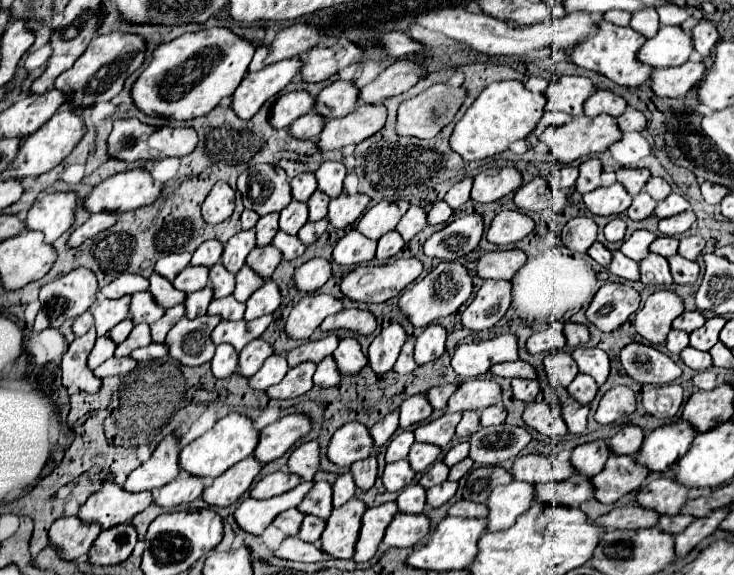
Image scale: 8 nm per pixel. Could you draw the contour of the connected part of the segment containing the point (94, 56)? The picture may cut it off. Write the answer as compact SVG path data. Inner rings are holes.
M111 32L91 40L89 48L77 58L77 62L55 78L55 88L63 90L75 106L95 106L111 100L123 90L125 80L143 64L147 54L147 42L139 34Z

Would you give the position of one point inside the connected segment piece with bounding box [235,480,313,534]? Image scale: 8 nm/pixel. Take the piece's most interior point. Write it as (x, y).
(253, 516)

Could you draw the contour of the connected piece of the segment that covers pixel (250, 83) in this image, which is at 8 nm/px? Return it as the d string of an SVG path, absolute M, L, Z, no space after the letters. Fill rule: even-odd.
M295 56L295 58L287 58L287 60L281 60L281 62L269 64L259 72L249 72L243 78L241 86L233 94L233 110L235 110L235 114L239 114L239 118L251 118L271 96L279 94L301 72L301 68L303 68L303 62L301 62L301 58Z

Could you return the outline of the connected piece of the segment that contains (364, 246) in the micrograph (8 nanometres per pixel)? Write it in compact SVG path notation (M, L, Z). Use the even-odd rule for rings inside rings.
M349 230L333 250L333 262L341 266L353 266L353 264L367 264L375 258L377 242L363 236L359 230Z

